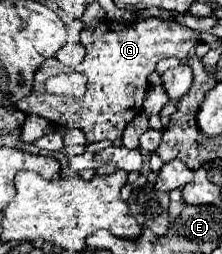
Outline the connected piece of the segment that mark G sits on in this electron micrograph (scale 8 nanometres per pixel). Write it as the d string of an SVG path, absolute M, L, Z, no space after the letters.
M145 18L131 24L101 22L91 28L83 28L81 42L85 44L85 58L77 72L87 78L87 92L81 98L57 96L47 92L45 82L57 76L57 60L49 58L35 72L33 90L29 96L17 102L17 108L25 114L37 114L57 124L77 126L87 134L87 142L117 140L121 138L125 126L141 112L143 98L147 90L147 76L155 70L155 64L165 56L185 58L191 52L191 42L197 42L197 34L185 26L165 22L159 18Z

